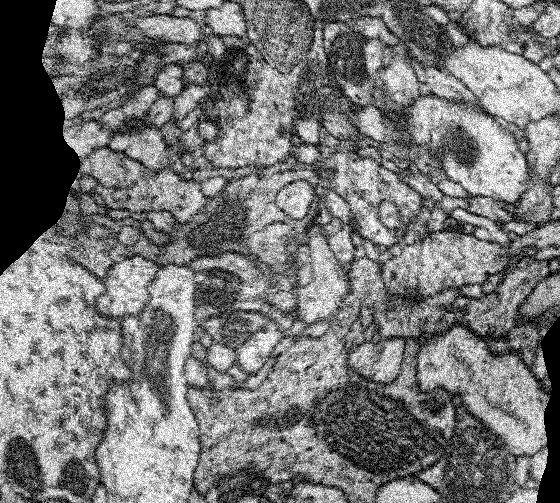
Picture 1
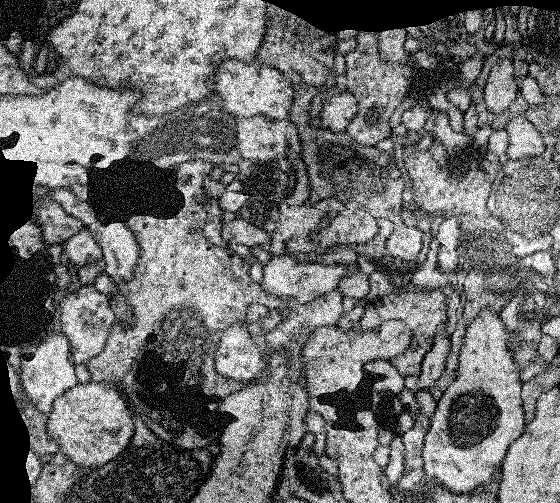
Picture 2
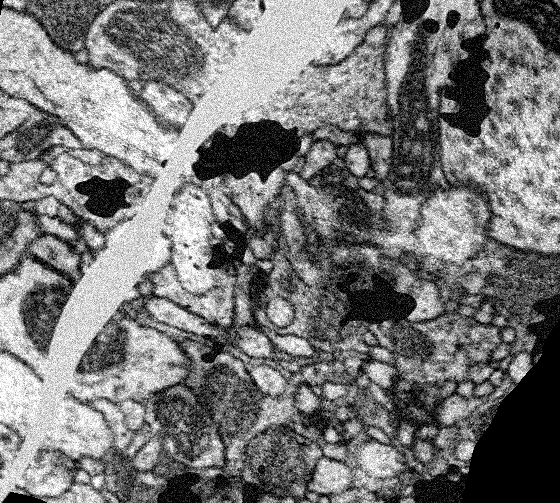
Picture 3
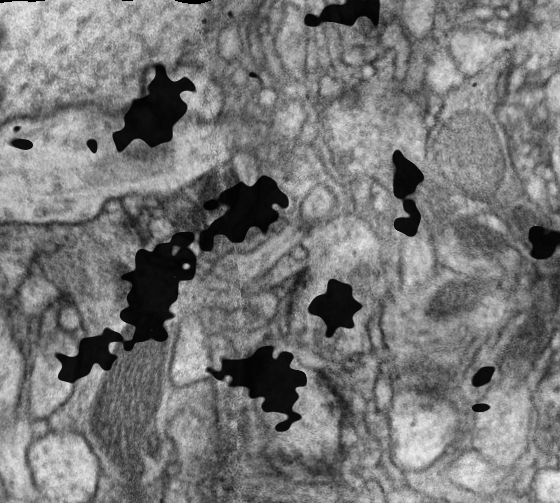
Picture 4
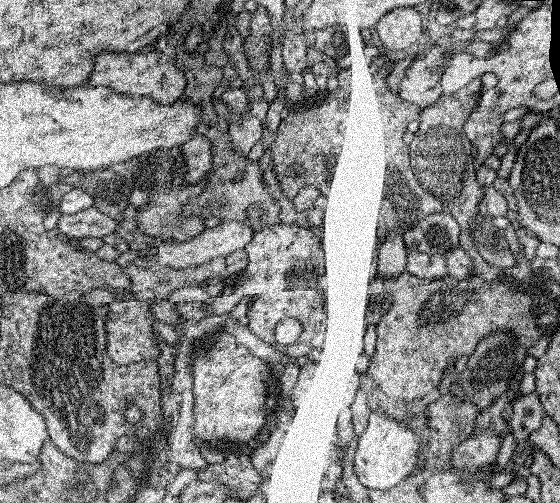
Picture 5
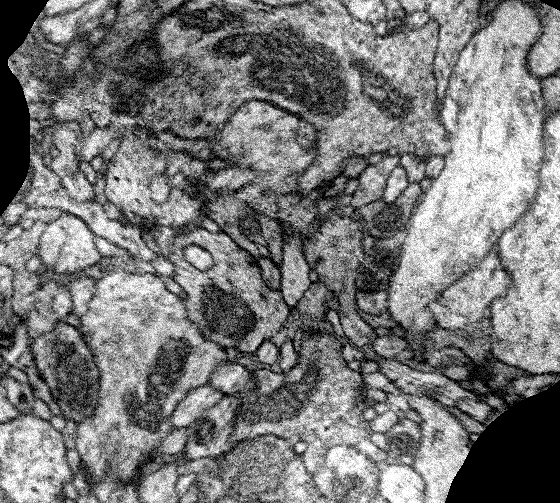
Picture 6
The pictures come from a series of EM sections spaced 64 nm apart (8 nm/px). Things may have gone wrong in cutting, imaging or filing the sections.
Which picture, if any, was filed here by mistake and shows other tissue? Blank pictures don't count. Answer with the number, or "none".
none

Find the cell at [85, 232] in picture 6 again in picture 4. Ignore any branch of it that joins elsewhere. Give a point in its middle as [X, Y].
[424, 423]

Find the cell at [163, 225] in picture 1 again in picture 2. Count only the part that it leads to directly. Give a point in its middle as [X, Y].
[340, 111]

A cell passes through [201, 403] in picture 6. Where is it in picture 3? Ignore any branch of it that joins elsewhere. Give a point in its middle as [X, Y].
[144, 460]

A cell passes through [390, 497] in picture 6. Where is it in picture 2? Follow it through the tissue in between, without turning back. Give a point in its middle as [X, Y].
[500, 90]

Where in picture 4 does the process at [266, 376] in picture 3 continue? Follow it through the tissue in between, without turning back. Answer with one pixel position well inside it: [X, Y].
[381, 203]

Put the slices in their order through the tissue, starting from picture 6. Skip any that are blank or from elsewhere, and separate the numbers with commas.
6, 5, 4, 1, 2, 3

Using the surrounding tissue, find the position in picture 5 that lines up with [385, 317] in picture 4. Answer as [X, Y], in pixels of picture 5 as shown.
[383, 319]

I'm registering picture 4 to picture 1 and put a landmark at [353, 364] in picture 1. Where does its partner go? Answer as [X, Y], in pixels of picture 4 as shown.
[184, 331]

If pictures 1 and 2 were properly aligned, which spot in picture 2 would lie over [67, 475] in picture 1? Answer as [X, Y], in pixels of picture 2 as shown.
[56, 51]

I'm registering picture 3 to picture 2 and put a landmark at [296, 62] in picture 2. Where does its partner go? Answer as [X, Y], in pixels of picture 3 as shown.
[481, 273]

